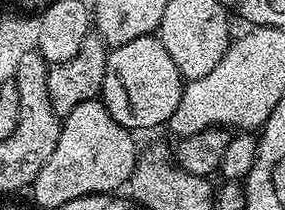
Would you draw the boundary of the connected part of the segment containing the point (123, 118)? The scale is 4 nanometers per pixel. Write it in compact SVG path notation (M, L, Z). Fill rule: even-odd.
M148 34L139 36L139 40L131 40L131 44L110 49L99 98L123 128L138 132L164 127L175 108L179 108L182 89L183 79L179 68L175 68L175 60L171 60L167 48L163 48L160 37Z

